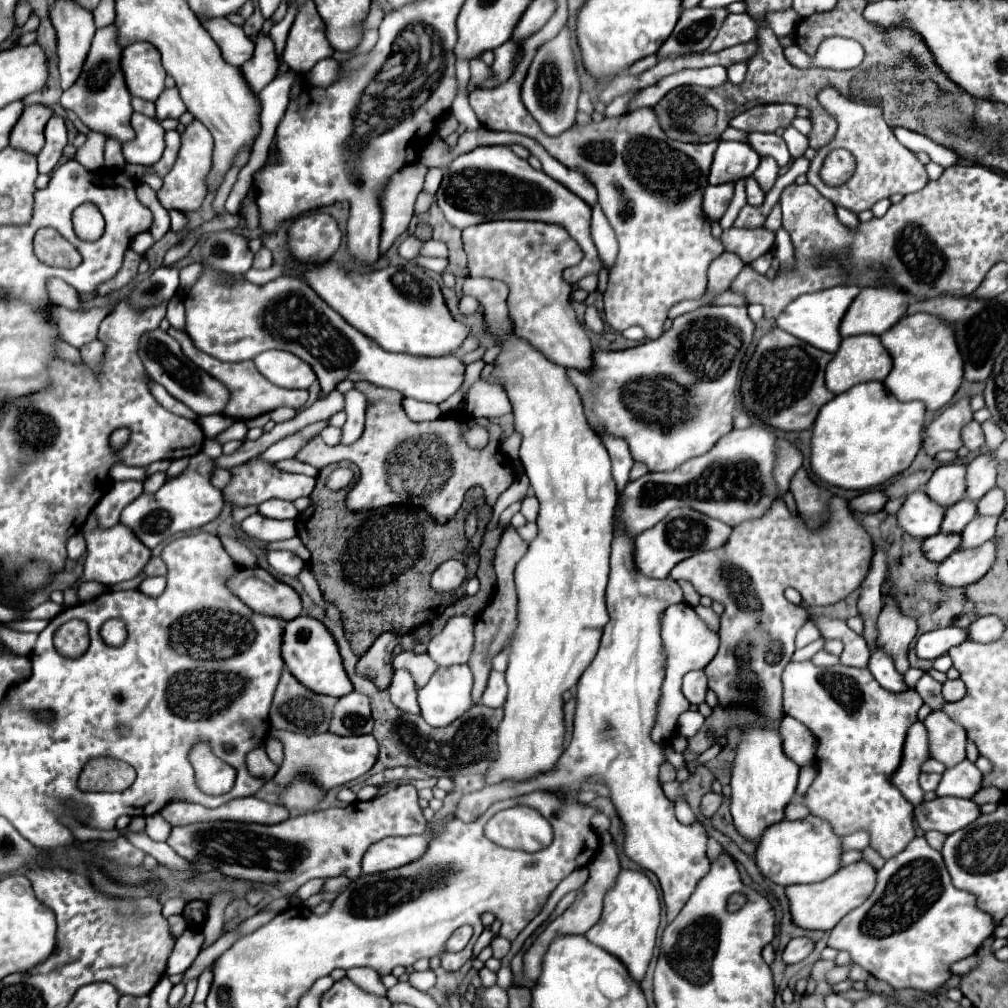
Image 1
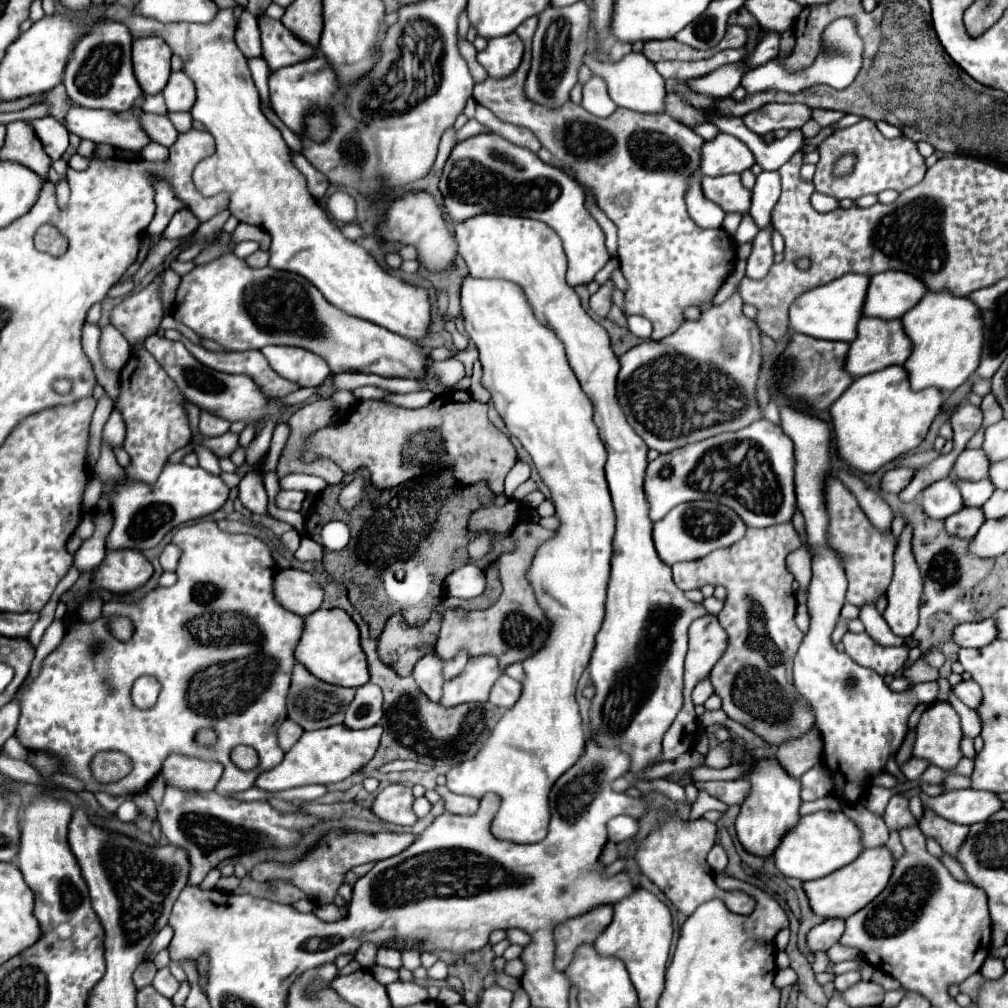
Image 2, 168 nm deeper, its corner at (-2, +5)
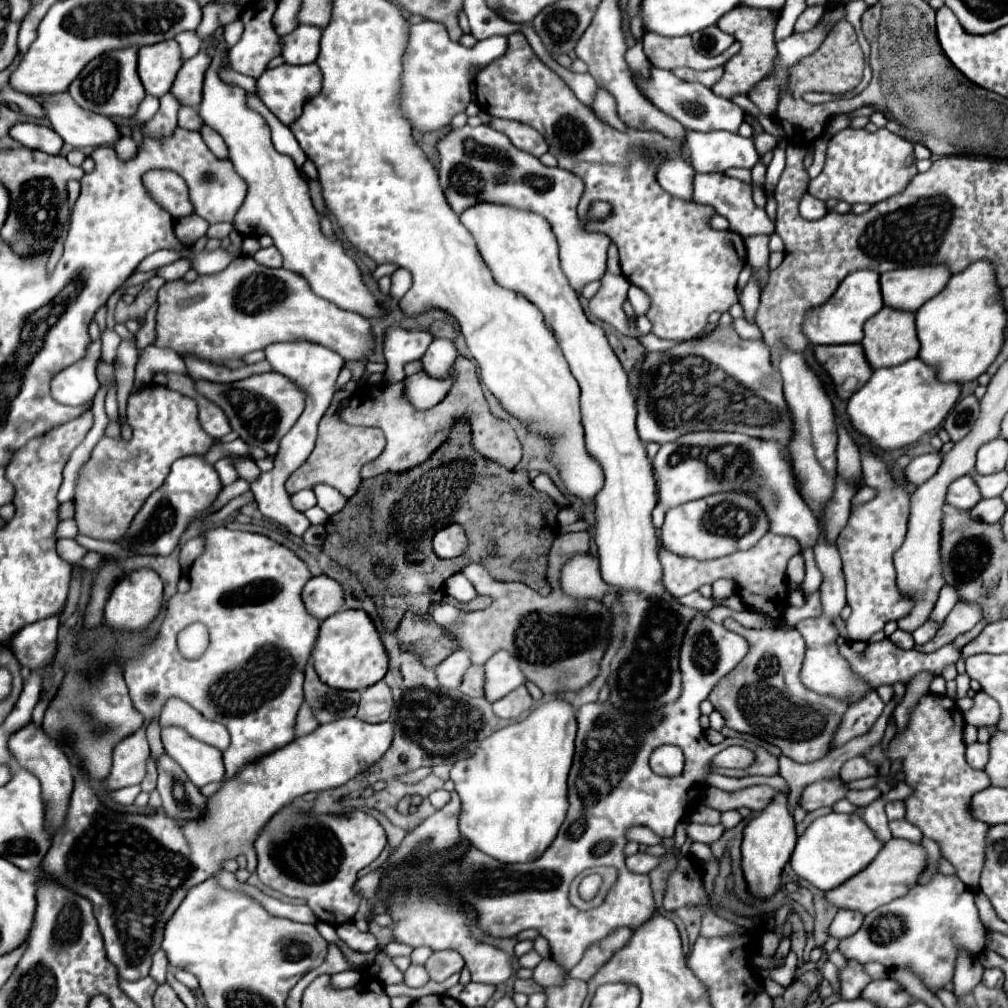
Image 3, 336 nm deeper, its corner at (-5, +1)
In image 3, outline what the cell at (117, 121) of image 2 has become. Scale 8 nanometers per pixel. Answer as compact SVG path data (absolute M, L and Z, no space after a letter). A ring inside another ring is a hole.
M69 93L37 95L39 105L45 109L53 129L61 135L63 141L81 149L81 147L99 147L111 145L119 139L119 131L109 117L83 111Z

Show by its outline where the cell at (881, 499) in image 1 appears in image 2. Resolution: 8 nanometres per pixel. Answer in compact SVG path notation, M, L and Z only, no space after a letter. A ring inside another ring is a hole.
M892 469L882 477L880 489L886 493L900 493L912 479L914 471L912 469Z

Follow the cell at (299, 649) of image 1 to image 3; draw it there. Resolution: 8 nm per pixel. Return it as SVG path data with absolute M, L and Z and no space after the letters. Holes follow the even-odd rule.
M347 609L327 617L321 623L319 639L313 651L313 665L319 673L319 679L331 687L365 689L385 677L389 655L371 617L361 609Z

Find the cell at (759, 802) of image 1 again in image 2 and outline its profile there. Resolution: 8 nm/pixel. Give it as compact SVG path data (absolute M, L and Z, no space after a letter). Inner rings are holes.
M774 757L756 759L746 779L750 781L750 795L740 807L740 815L736 819L736 835L748 853L768 857L778 847L782 835L800 819L800 781L792 777Z

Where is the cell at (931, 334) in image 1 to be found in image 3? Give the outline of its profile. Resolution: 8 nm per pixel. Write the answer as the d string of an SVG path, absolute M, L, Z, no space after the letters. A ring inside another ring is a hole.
M975 261L975 265L969 265L963 273L955 273L949 279L947 287L917 311L917 333L921 341L919 357L925 363L937 367L941 381L965 383L977 379L995 361L999 349L1003 349L1007 319L1003 313L1003 301L999 301L999 293L1001 289L995 285L995 269L991 269L991 261Z

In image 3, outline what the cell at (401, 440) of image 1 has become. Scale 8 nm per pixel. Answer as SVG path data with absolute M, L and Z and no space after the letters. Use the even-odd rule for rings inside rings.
M457 355L455 359L455 371L451 375L453 379L453 387L451 391L445 395L445 399L441 403L437 403L431 409L415 409L409 399L405 397L405 381L399 383L381 383L381 385L359 385L355 389L355 393L349 397L349 405L341 411L341 421L347 425L359 425L359 427L379 427L385 433L387 445L383 449L383 453L367 463L361 469L363 479L381 475L385 471L407 471L419 463L423 463L425 459L431 457L431 453L443 445L443 441L449 435L449 429L455 421L469 421L471 429L475 433L475 429L483 429L483 437L487 437L487 441L483 441L483 449L503 449L503 453L491 453L491 457L495 457L497 463L501 463L507 469L513 469L519 459L521 459L521 445L517 441L517 435L511 427L509 421L503 421L499 417L495 417L489 411L487 399L483 395L483 389L479 385L477 379L477 369L473 365L473 361L465 359L463 355Z

